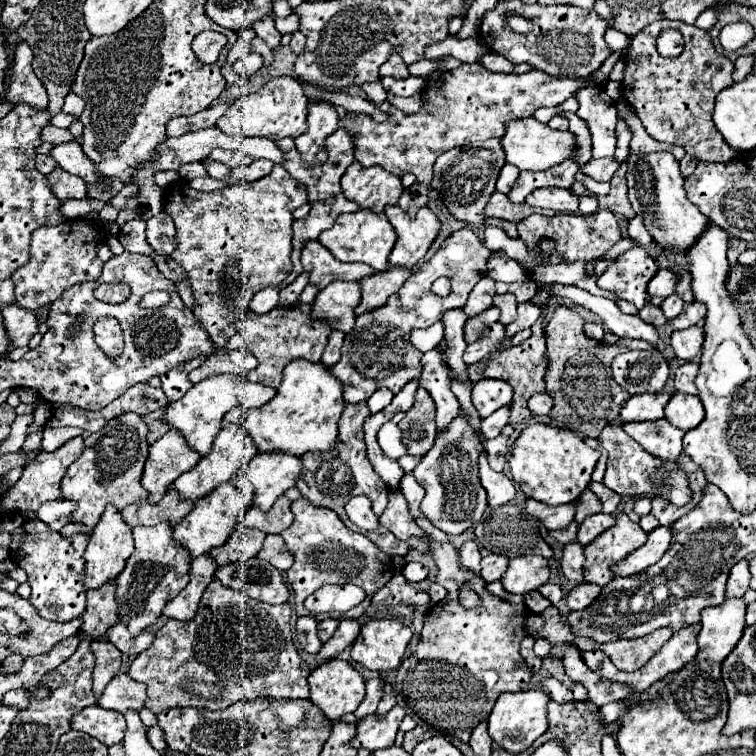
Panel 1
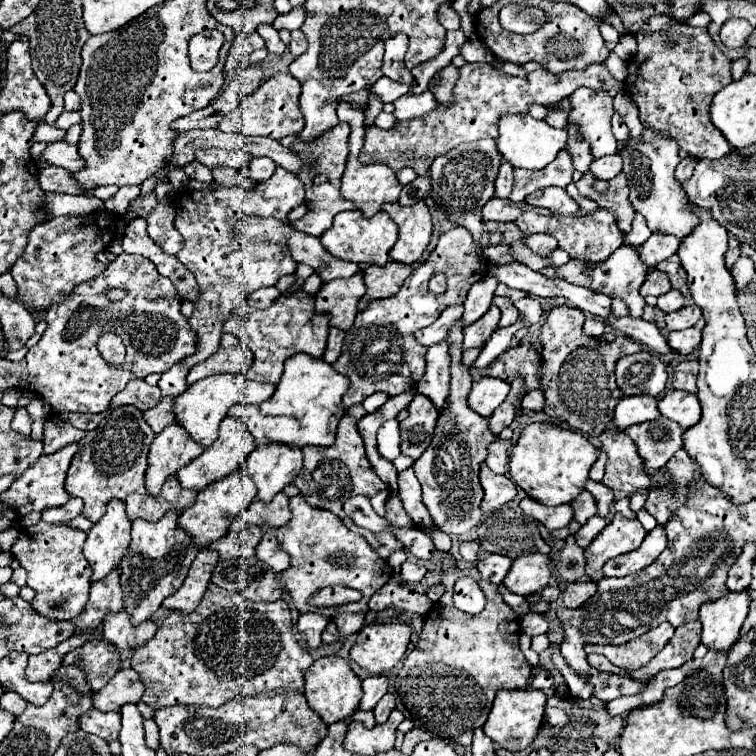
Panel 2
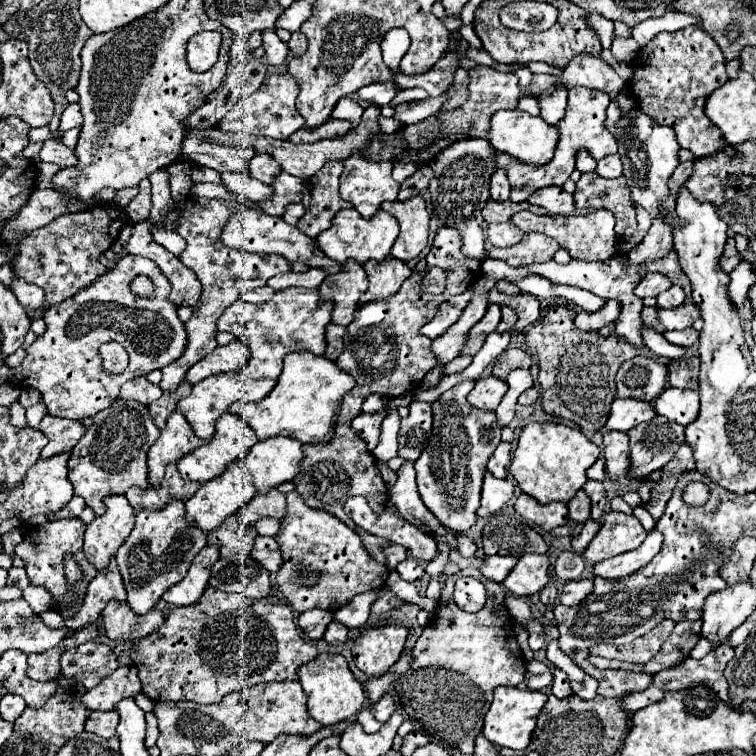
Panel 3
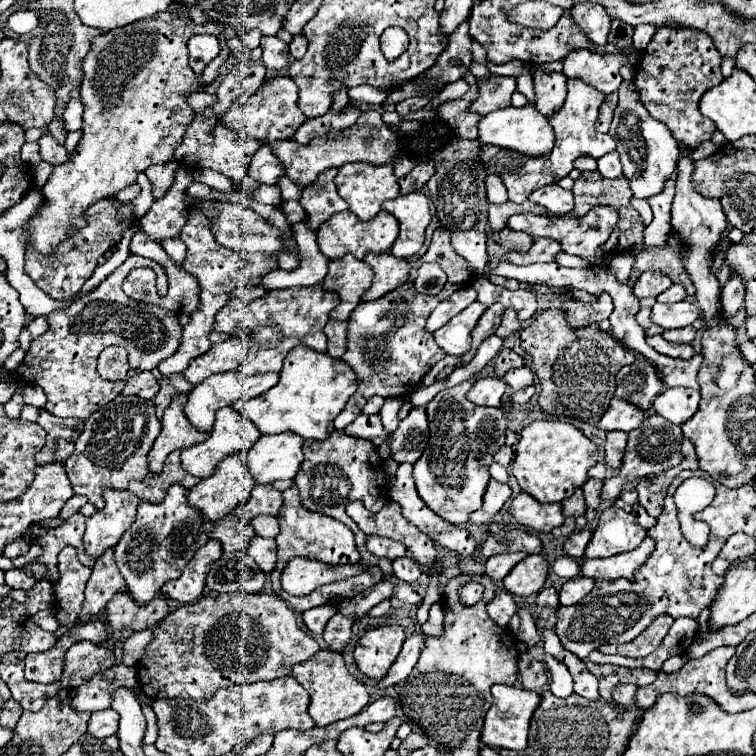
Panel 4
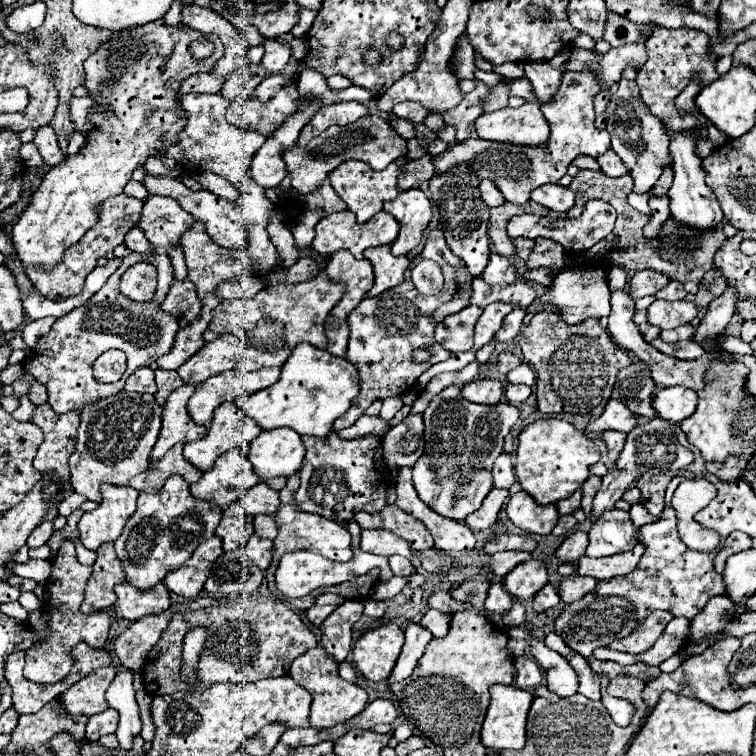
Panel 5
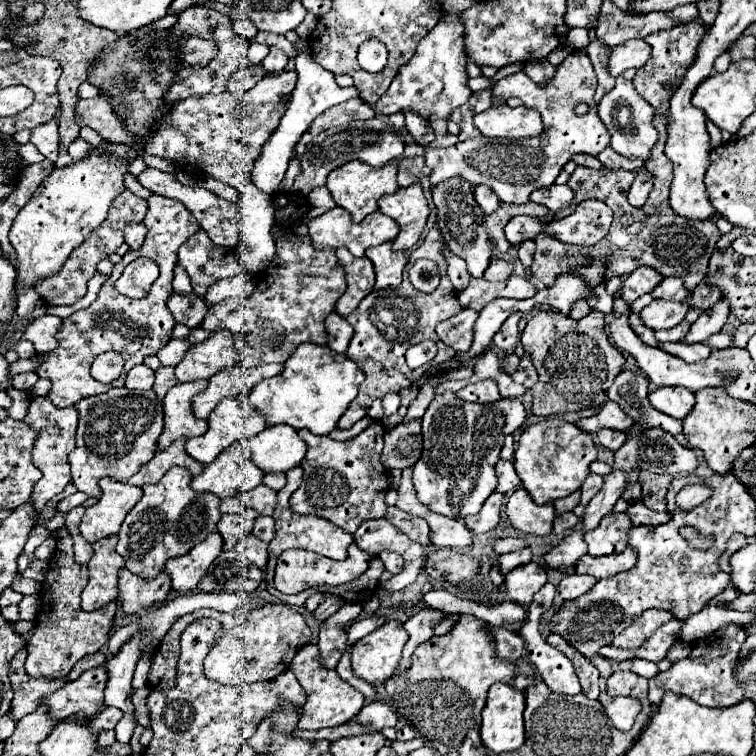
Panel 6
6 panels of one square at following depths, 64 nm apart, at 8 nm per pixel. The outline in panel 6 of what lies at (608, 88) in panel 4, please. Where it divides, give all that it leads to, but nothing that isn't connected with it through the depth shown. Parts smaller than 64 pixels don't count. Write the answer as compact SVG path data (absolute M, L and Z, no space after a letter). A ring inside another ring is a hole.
M628 40L618 44L610 54L610 74L620 76L628 68L642 68L642 64L650 58L652 48L648 48L646 40Z

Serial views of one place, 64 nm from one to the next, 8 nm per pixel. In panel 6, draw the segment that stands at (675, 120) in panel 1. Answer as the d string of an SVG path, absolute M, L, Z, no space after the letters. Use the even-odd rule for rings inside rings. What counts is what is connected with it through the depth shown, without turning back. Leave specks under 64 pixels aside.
M692 20L692 22L686 22L686 24L678 24L678 26L670 28L670 30L660 30L660 32L648 34L644 38L652 46L652 54L650 54L650 60L636 72L632 82L634 82L636 90L638 90L638 94L648 104L652 104L658 114L668 114L668 100L672 96L672 90L664 90L662 86L668 80L674 80L674 86L680 84L682 74L692 64L692 60L696 56L696 48L698 48L704 34L706 34L706 28L700 24L700 20Z

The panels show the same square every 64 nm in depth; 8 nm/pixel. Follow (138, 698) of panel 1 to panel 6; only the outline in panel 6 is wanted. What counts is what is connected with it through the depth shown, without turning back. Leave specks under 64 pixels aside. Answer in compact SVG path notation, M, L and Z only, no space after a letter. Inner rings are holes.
M98 666L82 672L80 678L64 684L64 688L58 688L52 696L44 696L42 704L48 708L48 716L52 716L52 720L64 720L78 712L92 718L104 700L104 686L106 670L104 666Z

